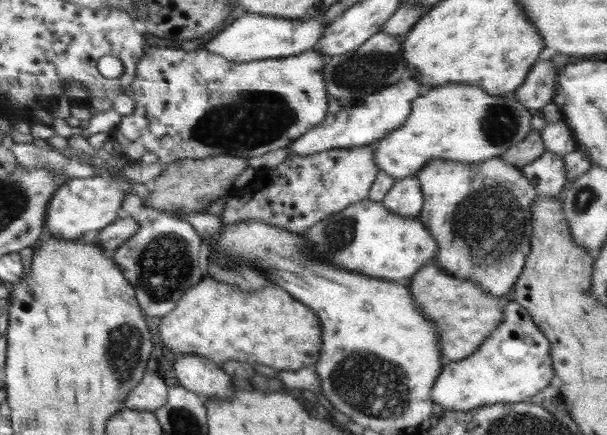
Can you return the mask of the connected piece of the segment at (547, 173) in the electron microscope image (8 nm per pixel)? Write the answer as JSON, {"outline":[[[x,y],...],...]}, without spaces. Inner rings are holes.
{"outline":[[[545,152],[520,170],[534,186],[537,195],[562,195],[566,185],[564,157]]]}

